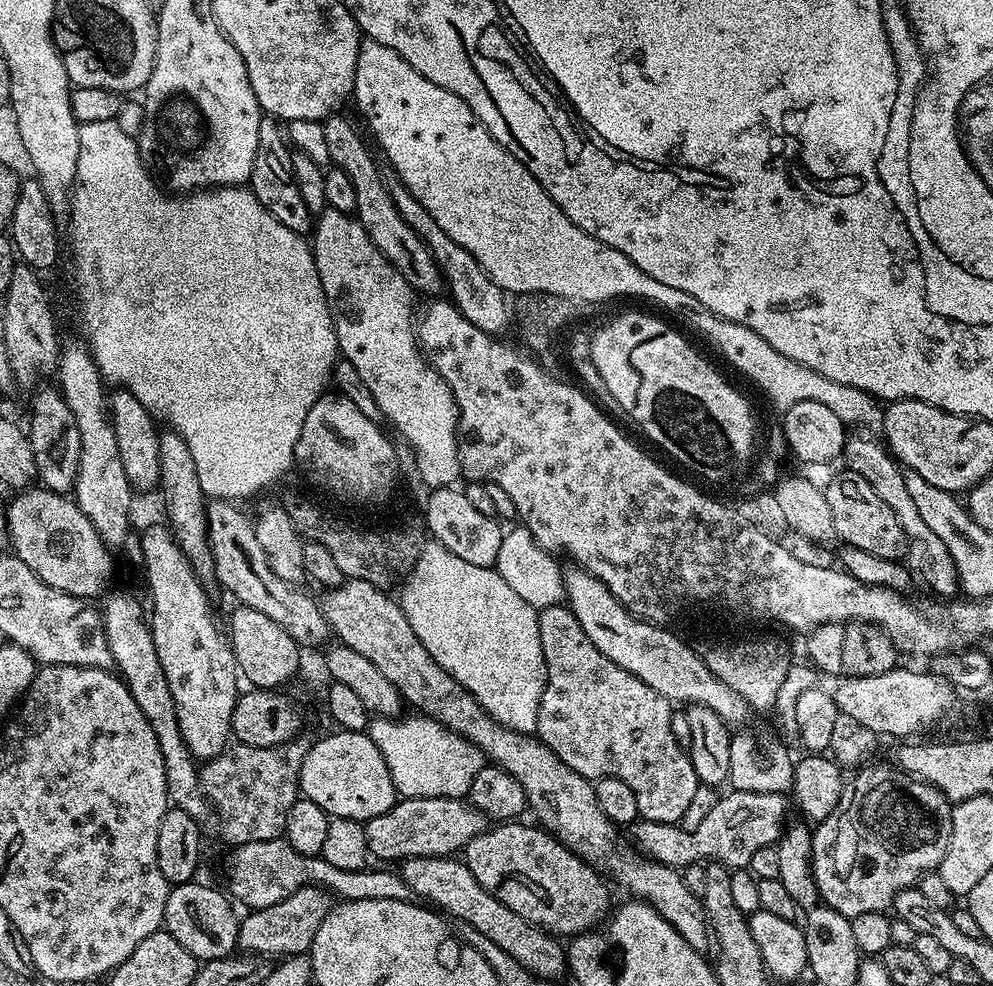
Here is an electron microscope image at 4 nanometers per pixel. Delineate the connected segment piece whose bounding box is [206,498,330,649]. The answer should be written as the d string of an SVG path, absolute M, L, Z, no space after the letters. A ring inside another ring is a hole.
M209 499L208 509L208 545L214 558L215 583L220 583L230 595L236 599L237 605L258 610L266 614L294 638L297 644L305 649L315 644L327 645L330 640L330 629L326 618L319 607L301 589L288 584L274 570L270 570L270 562L266 562L266 554L258 542L256 525L238 508L233 501Z

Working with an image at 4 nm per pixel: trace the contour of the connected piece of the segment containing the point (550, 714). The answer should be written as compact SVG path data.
M555 604L549 608L539 609L539 614L538 638L542 638L542 654L548 673L546 674L546 686L542 690L542 702L538 706L538 726L535 735L554 754L558 754L558 758L562 758L562 762L566 762L566 766L570 766L570 770L582 774L590 781L595 782L607 776L622 778L622 782L626 782L626 786L630 786L630 790L634 790L634 798L638 798L638 810L643 819L663 824L679 824L682 814L686 814L686 810L694 798L694 790L698 790L702 785L694 774L694 766L690 762L687 751L674 738L674 730L672 729L673 701L658 694L658 690L650 690L650 686L646 686L646 682L634 678L634 674L622 670L622 666L610 662L610 658L606 658L606 654L602 654L598 650L598 646L594 646L594 642L590 642L590 638L586 638L582 626L578 626L578 618L574 618L571 608L564 604Z

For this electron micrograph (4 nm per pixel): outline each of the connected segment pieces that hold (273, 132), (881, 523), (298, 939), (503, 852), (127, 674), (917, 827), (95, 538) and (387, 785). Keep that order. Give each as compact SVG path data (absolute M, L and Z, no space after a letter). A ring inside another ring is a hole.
M261 119L258 126L258 154L254 154L250 187L258 202L262 202L262 206L266 206L266 210L270 210L274 218L282 222L282 226L307 237L314 228L314 214L309 211L306 202L302 202L302 194L298 194L298 186L292 173L292 152L279 127L281 128L281 125L275 119Z
M841 471L841 476L833 478L824 488L826 502L830 502L830 518L832 530L837 537L844 539L847 546L858 546L858 550L866 550L870 554L878 554L878 558L900 560L906 552L906 537L894 510L878 494L866 478L856 472Z
M299 888L290 894L290 898L274 902L274 906L249 911L248 917L240 920L238 945L245 953L265 958L305 955L311 949L314 934L318 934L318 926L322 926L326 914L333 906L334 897L331 892L322 888Z
M524 822L497 823L475 836L462 849L462 859L470 874L474 874L474 878L478 878L481 886L490 894L494 894L494 898L498 898L502 906L510 906L514 914L526 918L526 922L530 922L535 928L543 928L557 938L575 938L582 932L595 929L610 912L608 888L604 885L605 877L582 857L575 856L551 832L540 826L531 828L528 824L520 823Z
M109 591L103 597L103 600L105 600L102 615L104 617L106 642L110 646L115 671L130 690L134 702L138 702L138 710L142 710L142 714L146 714L146 722L150 722L150 730L154 730L154 738L158 738L158 750L162 750L162 762L166 766L166 786L168 787L169 801L186 814L190 814L198 822L203 821L203 816L209 815L210 805L208 799L204 797L204 791L200 789L198 761L182 742L182 730L178 730L178 714L174 710L174 698L170 694L166 674L162 674L162 662L158 662L158 650L154 650L154 638L152 637L149 621L146 619L145 605L143 608L128 592L111 592Z
M873 763L871 766L864 766L855 773L856 777L849 779L844 786L844 793L838 802L836 812L830 814L826 819L815 825L812 834L812 873L816 879L816 886L824 903L828 904L838 914L849 918L858 914L870 914L871 912L887 913L892 907L894 898L902 889L911 888L921 880L927 872L939 869L942 858L948 849L950 834L952 833L952 809L953 805L946 797L937 790L933 784L920 780L917 776L909 776L907 772L900 771L899 767L887 768L884 764Z
M43 486L26 488L17 491L13 496L16 497L9 502L6 515L8 518L8 544L14 555L22 562L26 562L26 566L33 568L38 574L38 578L42 578L42 582L46 582L46 586L50 586L54 590L81 598L96 595L99 597L109 587L109 585L107 586L108 576L112 572L114 552L113 549L104 545L98 530L94 530L94 526L90 526L90 518L86 518L86 514L82 514L75 499L52 492Z
M336 730L333 733L333 736L322 737L317 744L315 741L302 762L300 790L303 799L322 806L329 817L342 820L366 822L386 814L386 810L393 808L398 799L386 758L382 758L367 731Z

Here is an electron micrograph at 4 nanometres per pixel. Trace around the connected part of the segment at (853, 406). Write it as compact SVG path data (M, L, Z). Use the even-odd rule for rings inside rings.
M696 310L692 320L700 327L700 332L745 376L753 380L766 395L770 403L787 406L794 402L822 402L822 406L830 406L834 414L845 426L854 427L856 430L879 429L882 424L882 408L876 397L869 392L858 390L854 386L846 386L786 358L786 354L778 354L766 338L762 338L753 328L747 328L741 324L735 324L716 316L713 312Z

